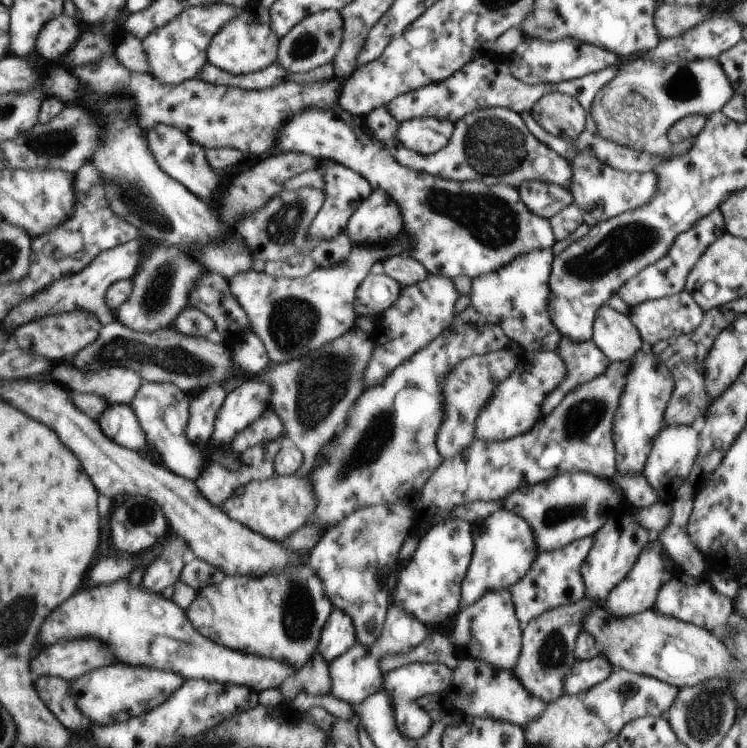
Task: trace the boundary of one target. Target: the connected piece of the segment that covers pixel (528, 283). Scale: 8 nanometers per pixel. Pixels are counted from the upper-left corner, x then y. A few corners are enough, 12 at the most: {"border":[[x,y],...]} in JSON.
{"border":[[552,248],[472,279],[472,308],[525,352],[556,351]]}

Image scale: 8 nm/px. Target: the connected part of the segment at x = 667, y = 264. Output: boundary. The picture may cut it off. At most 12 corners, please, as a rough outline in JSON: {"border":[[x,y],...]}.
{"border":[[714,210],[669,255],[616,294],[629,307],[685,291],[700,256],[726,233]]}

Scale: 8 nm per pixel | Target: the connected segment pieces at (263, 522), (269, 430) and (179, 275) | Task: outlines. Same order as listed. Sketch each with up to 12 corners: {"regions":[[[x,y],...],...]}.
{"regions":[[[307,476],[238,488],[222,508],[283,543],[312,519]],[[270,408],[232,442],[236,454],[276,440],[285,433]],[[163,243],[133,279],[117,320],[138,332],[172,328],[210,274]]]}

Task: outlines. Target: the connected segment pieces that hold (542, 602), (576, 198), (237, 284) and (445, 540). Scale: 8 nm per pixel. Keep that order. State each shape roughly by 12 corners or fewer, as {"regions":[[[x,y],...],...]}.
{"regions":[[[594,536],[539,552],[510,589],[522,631],[585,598]],[[589,150],[573,165],[573,203],[588,227],[645,207],[656,173],[628,173]],[[353,246],[302,280],[265,271],[227,282],[270,363],[305,356],[358,324],[372,266],[407,254]],[[466,520],[434,524],[390,601],[436,629],[461,610]]]}

